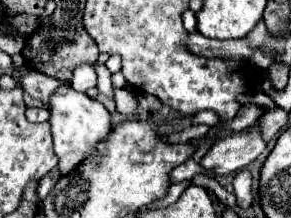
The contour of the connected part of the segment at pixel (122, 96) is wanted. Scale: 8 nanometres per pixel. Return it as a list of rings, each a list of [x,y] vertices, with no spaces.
[[[113,88],[115,94],[115,102],[117,102],[117,110],[123,116],[137,116],[137,100],[131,98],[131,94],[127,90],[117,90]]]

